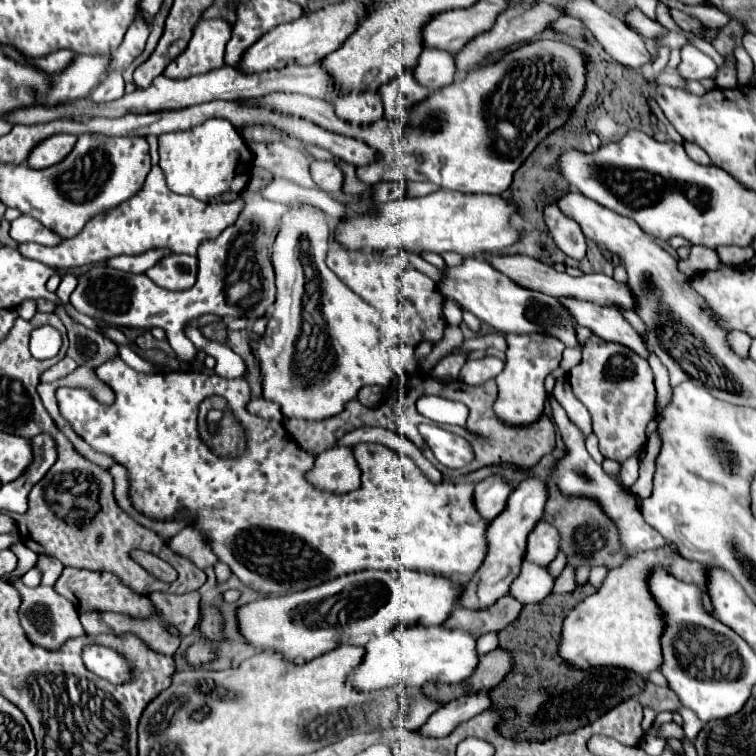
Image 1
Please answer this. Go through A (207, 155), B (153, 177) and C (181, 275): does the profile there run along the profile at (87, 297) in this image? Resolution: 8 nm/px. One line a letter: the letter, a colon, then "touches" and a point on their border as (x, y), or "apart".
A: touches (245, 186)
B: touches (226, 227)
C: touches (171, 290)

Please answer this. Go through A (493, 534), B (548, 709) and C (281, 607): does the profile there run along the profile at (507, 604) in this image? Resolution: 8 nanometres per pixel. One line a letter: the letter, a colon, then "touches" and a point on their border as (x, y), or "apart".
A: touches (480, 608)
B: touches (512, 621)
C: touches (449, 614)

